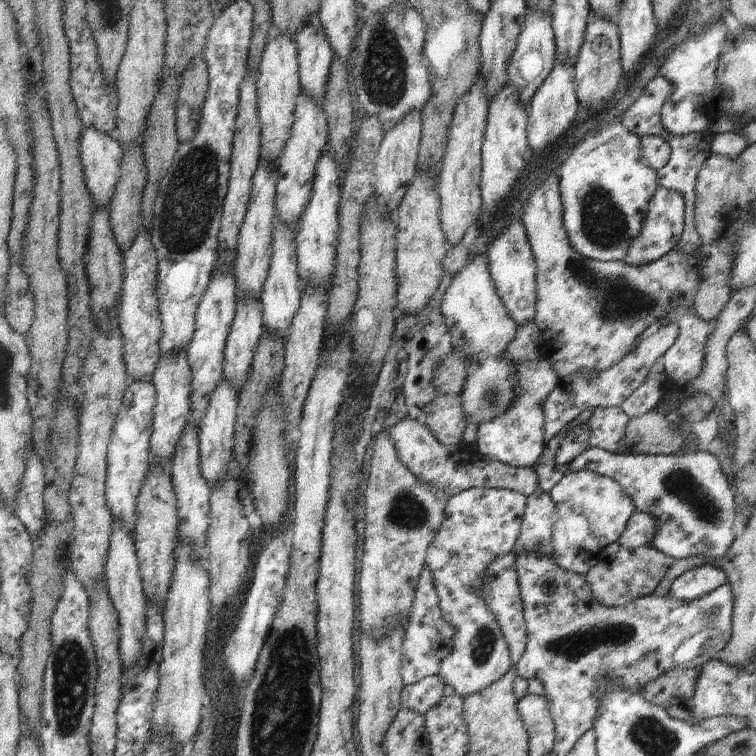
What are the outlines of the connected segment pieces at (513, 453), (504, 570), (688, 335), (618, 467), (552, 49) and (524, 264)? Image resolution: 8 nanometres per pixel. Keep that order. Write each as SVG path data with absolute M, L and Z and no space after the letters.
M547 359L515 364L519 396L512 407L493 420L485 421L478 430L475 450L514 467L534 468L546 450L545 406L551 393L563 382Z
M515 553L498 556L488 568L487 580L484 586L487 604L501 625L515 663L519 662L521 656L525 654L528 643L528 626L524 615L525 607L517 568L517 557Z
M675 307L660 319L661 323L675 323L678 328L678 335L675 342L663 354L663 370L667 381L675 385L683 386L691 382L700 374L703 364L703 349L709 336L714 329L710 321L701 320L692 311L691 307Z
M590 447L570 465L571 471L592 470L618 481L633 501L634 510L651 515L656 521L653 536L646 544L673 560L705 554L711 559L710 563L717 567L713 560L721 558L734 539L731 533L731 522L736 516L734 492L721 473L717 457L708 451L681 452L677 455L623 455Z
M529 10L526 25L523 27L519 37L518 47L511 57L508 72L510 75L509 84L518 90L523 104L531 104L535 93L542 87L545 79L553 72L556 65L556 36L554 33L553 16L551 13Z
M515 214L515 220L499 238L493 241L487 251L487 260L490 263L490 271L494 276L499 296L506 304L510 315L519 325L526 325L536 320L536 308L538 304L538 264L530 245L529 236L519 214Z

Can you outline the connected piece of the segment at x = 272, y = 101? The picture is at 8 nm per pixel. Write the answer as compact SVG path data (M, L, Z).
M277 31L271 37L270 43L265 49L259 72L258 72L258 111L262 124L262 150L261 155L265 162L271 165L277 165L287 141L290 139L290 132L295 122L295 109L297 99L303 92L301 72L298 61L297 44L287 35L279 35Z

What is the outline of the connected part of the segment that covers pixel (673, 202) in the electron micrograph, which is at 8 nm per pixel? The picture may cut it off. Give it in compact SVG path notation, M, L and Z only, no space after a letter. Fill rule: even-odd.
M658 187L650 198L649 206L646 210L646 218L642 220L642 230L635 236L629 246L629 251L627 251L621 261L635 266L661 258L661 256L676 248L679 237L683 232L683 227L683 197L676 190Z

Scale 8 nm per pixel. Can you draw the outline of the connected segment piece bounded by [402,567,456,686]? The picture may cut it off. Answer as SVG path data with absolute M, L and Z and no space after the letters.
M426 567L419 581L414 607L410 621L406 626L404 640L404 658L402 677L406 686L417 684L420 680L437 675L441 670L442 662L452 653L453 639L456 630L442 615L440 596L435 586L435 577L432 570Z

